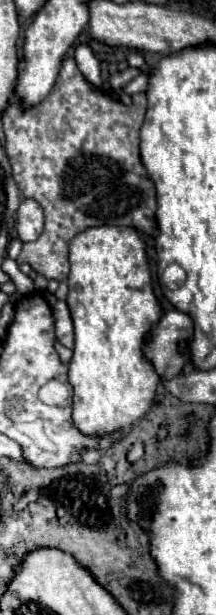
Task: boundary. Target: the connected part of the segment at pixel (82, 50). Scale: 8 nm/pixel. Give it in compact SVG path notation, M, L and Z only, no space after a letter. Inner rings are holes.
M79 45L77 47L77 67L81 69L81 73L85 75L85 79L99 91L107 93L103 87L103 79L101 79L101 67L99 61L95 59L93 51L89 45Z

